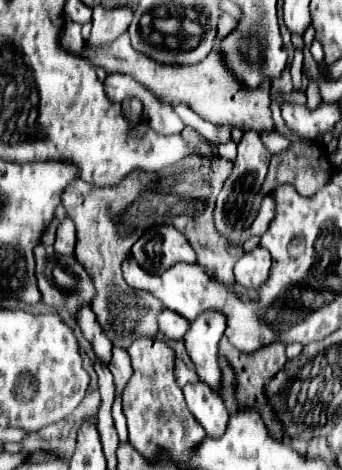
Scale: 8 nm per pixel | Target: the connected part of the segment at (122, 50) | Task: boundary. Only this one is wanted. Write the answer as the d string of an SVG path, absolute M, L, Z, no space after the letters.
M125 32L111 44L99 48L85 48L81 56L89 58L95 66L103 66L107 72L121 72L133 76L137 82L149 88L157 98L161 98L161 102L187 104L195 114L199 114L209 122L231 124L255 132L273 130L273 118L269 110L269 102L271 102L269 80L265 78L259 88L245 86L225 64L223 52L219 48L213 48L203 62L193 66L161 66L159 62L145 58L145 54L137 54L137 50L133 50L131 46L129 34Z

